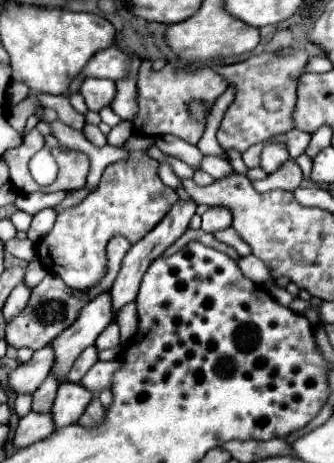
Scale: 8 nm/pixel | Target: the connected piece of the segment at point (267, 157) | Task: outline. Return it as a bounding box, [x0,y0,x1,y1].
[260,143,288,173]

